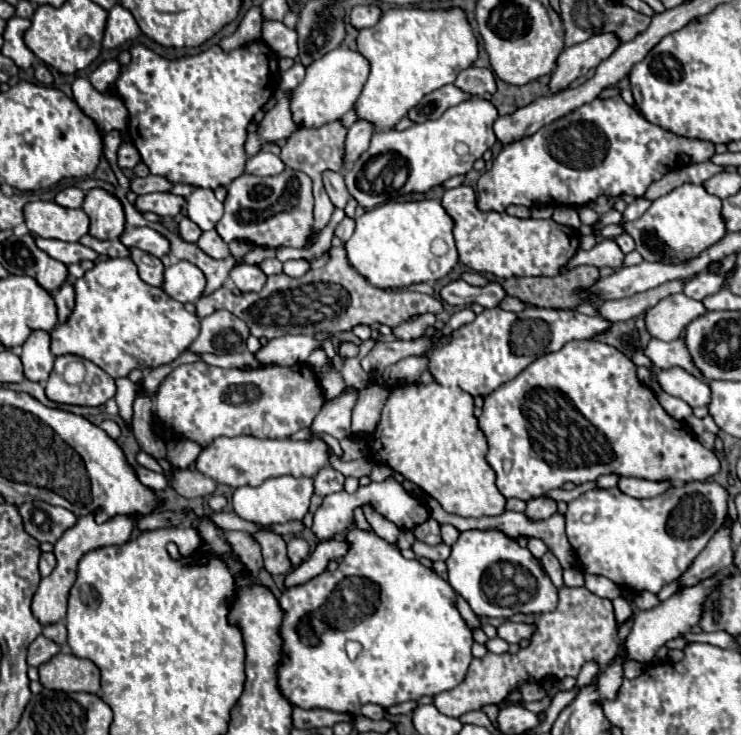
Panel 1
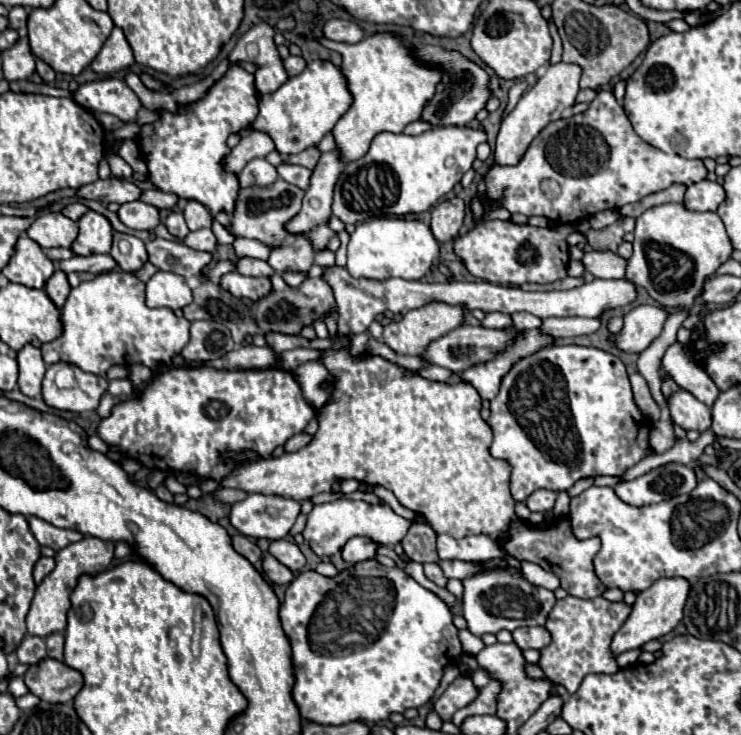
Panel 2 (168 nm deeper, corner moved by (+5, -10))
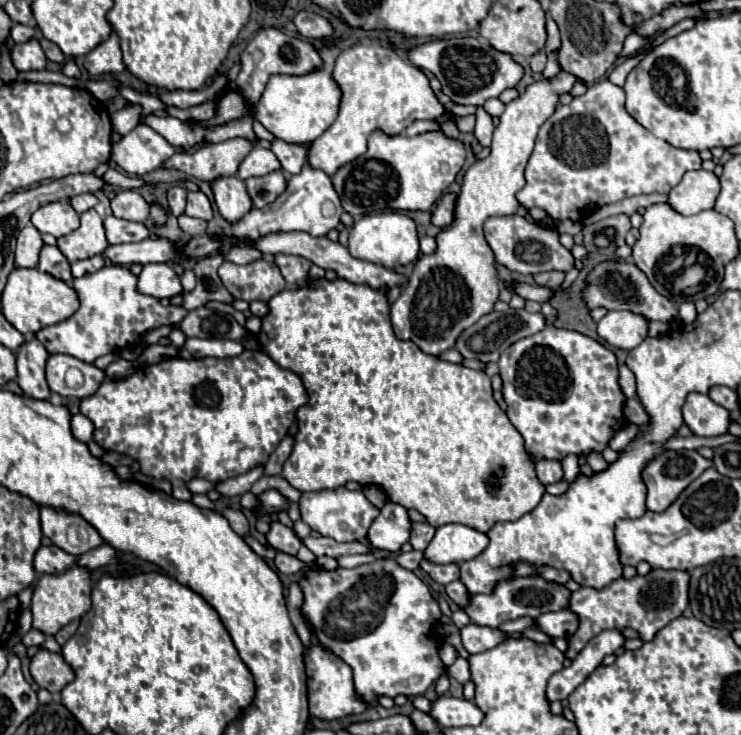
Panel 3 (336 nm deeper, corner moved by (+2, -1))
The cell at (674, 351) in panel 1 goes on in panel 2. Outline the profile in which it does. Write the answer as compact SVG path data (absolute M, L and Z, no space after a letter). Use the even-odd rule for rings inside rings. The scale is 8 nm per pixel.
M674 343L666 349L660 369L666 377L674 379L678 387L690 391L696 399L700 399L708 407L716 401L716 395L720 393L710 375L690 357L690 351L682 343Z

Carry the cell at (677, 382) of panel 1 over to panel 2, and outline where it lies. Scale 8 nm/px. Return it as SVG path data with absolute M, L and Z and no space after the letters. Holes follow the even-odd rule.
M678 389L668 397L668 405L670 405L670 415L674 419L674 423L678 423L680 427L688 429L696 429L696 431L706 431L708 423L712 419L710 407L704 405L702 401L698 401L692 393Z

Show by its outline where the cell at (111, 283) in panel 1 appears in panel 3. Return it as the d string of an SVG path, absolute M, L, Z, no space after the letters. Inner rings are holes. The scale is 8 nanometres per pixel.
M105 266L95 274L75 278L73 288L79 294L79 310L65 322L39 330L37 340L49 354L69 354L91 364L99 356L135 346L141 334L157 326L179 324L185 318L187 310L181 306L163 306L157 298L139 294L135 282L137 276L133 276L125 266Z

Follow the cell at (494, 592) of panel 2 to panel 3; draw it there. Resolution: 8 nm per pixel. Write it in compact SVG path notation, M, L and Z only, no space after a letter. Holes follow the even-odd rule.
M525 576L525 578L513 578L513 580L499 582L491 594L471 596L465 612L469 614L471 622L475 622L479 626L497 628L499 624L521 618L521 616L537 618L539 614L545 614L545 612L565 610L569 606L569 598L571 598L571 590L567 590L567 586L547 582L541 576Z

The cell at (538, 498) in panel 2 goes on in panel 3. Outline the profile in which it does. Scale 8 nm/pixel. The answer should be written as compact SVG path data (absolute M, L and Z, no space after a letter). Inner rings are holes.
M543 458L543 460L537 462L535 468L537 468L539 480L545 486L547 484L553 484L553 482L557 482L557 480L563 478L563 470L561 470L561 462L559 460L547 460L547 458Z

